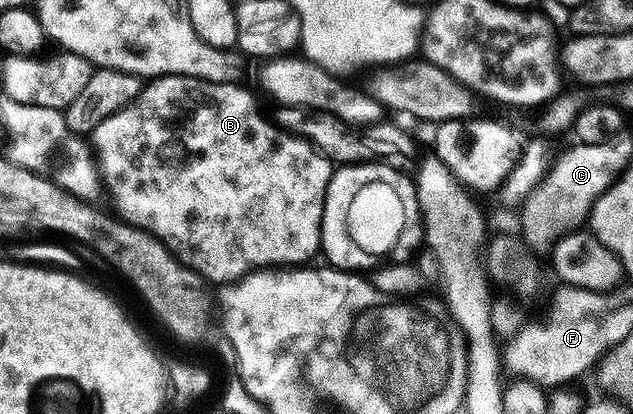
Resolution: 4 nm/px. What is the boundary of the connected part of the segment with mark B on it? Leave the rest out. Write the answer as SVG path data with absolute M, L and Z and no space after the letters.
M156 77L148 80L144 84L143 90L140 91L135 98L133 98L129 104L121 111L117 111L113 115L109 115L109 119L105 119L105 123L101 123L96 127L93 134L93 149L97 154L97 168L101 174L102 184L105 186L105 193L111 196L111 201L115 204L114 212L118 214L122 220L127 221L131 225L136 225L139 229L144 229L146 233L152 233L160 243L171 254L178 259L186 269L192 269L195 273L199 274L203 278L204 282L211 283L211 281L219 281L218 283L230 283L232 281L238 281L240 277L246 277L248 273L258 270L260 267L266 266L266 261L281 261L277 263L284 263L289 267L299 267L310 259L314 253L318 254L321 249L321 238L323 236L323 208L325 207L325 195L327 194L327 188L331 182L331 174L333 172L333 162L331 158L327 157L323 153L320 153L310 141L304 139L304 137L297 137L294 133L287 133L284 129L280 129L275 124L274 120L263 118L263 113L259 110L259 105L255 102L255 97L249 90L243 89L239 85L226 85L225 83L213 83L212 81L202 81L196 77Z

